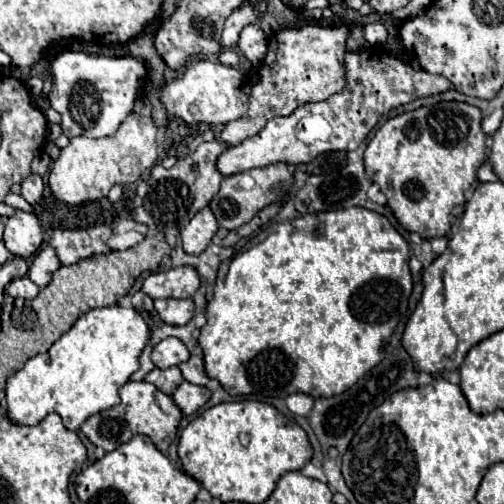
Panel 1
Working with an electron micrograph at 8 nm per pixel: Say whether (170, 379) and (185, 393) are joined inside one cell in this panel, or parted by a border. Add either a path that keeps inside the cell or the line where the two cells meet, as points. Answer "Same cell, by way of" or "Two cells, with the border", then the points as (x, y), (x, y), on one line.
Two cells, with the border (172, 395), (176, 391), (176, 388), (178, 388), (178, 386), (180, 386), (180, 384), (185, 381)

